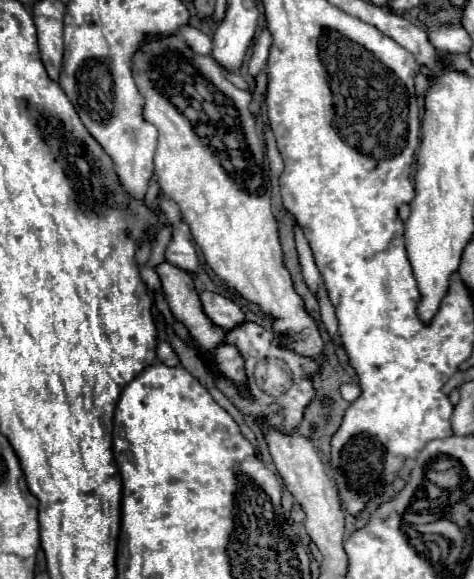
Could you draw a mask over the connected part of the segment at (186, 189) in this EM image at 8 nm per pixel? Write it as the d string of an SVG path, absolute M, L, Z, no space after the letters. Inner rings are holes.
M170 36L170 38L148 38L146 44L136 52L134 56L134 66L132 66L132 74L134 74L134 80L138 84L138 90L142 92L142 96L146 98L146 104L144 104L144 118L154 124L158 128L158 148L156 148L156 156L154 156L154 172L158 176L158 182L162 186L162 190L180 206L182 210L182 216L184 216L184 222L190 226L190 232L192 232L192 238L194 242L200 246L204 258L206 258L206 264L214 270L214 274L230 288L234 288L236 292L240 292L248 302L254 302L262 314L270 316L274 320L274 340L276 344L280 344L282 348L288 348L300 356L308 356L312 360L316 360L322 368L322 364L326 362L326 354L324 354L324 342L322 342L322 336L320 336L320 330L318 330L318 324L316 320L308 314L306 306L304 306L304 300L298 296L298 292L294 290L294 284L292 284L292 278L290 278L290 272L288 268L284 266L284 252L282 252L282 244L280 244L280 238L278 238L278 222L272 214L272 204L270 204L270 192L272 192L272 186L270 186L270 176L268 176L268 170L266 170L266 160L264 160L264 148L262 148L262 142L260 142L260 132L258 132L258 126L256 126L256 120L252 118L250 110L248 110L248 104L252 100L252 94L248 90L240 90L236 88L232 82L228 82L224 76L222 76L222 70L220 66L216 64L216 60L212 56L198 56L194 54L186 42L180 38L180 36Z

